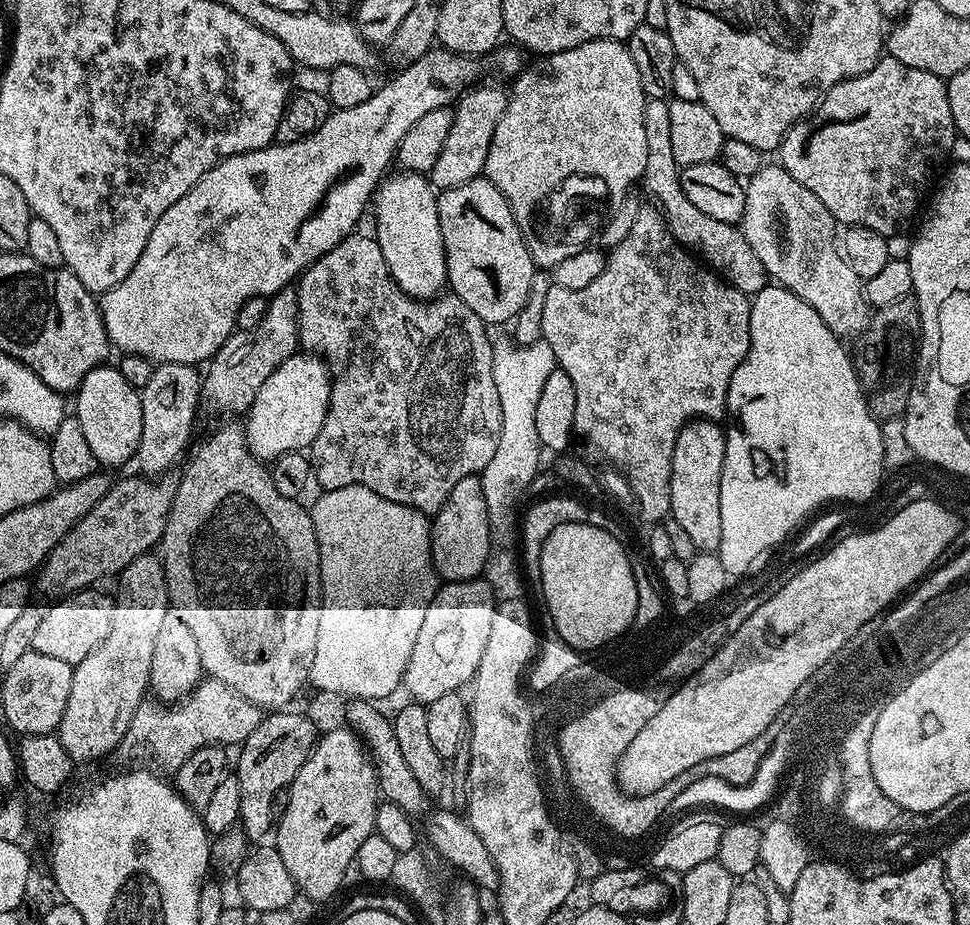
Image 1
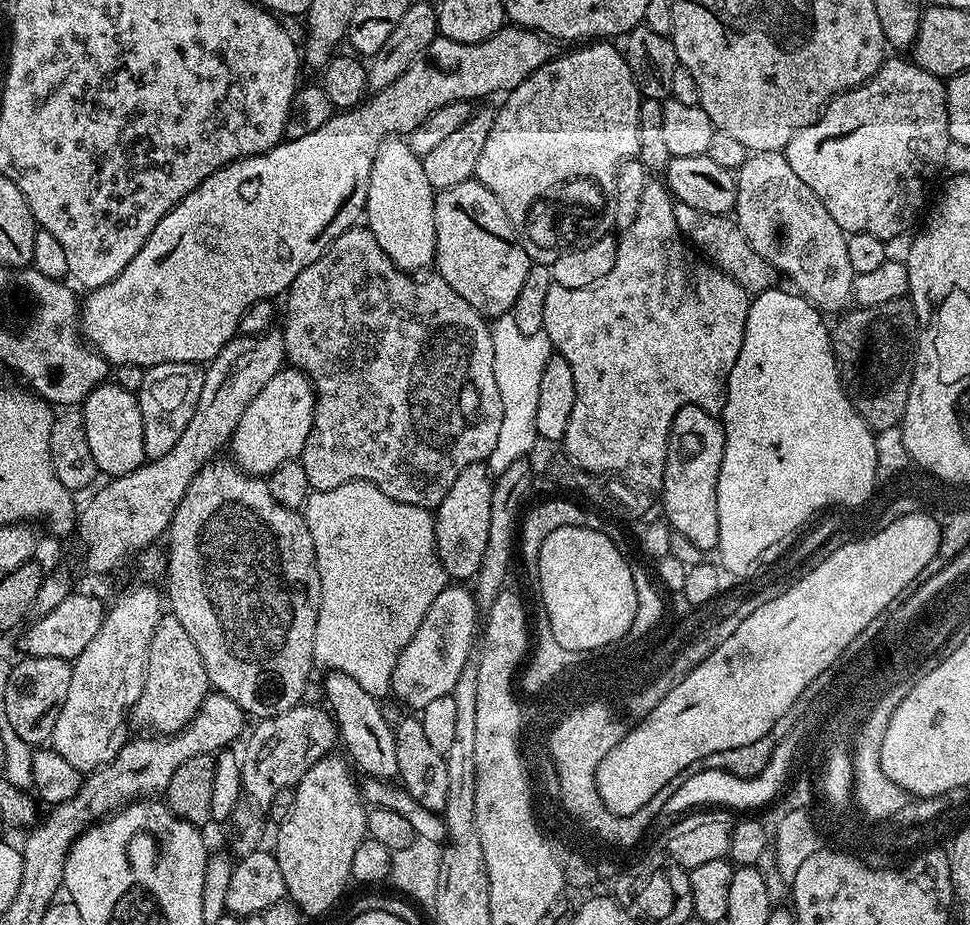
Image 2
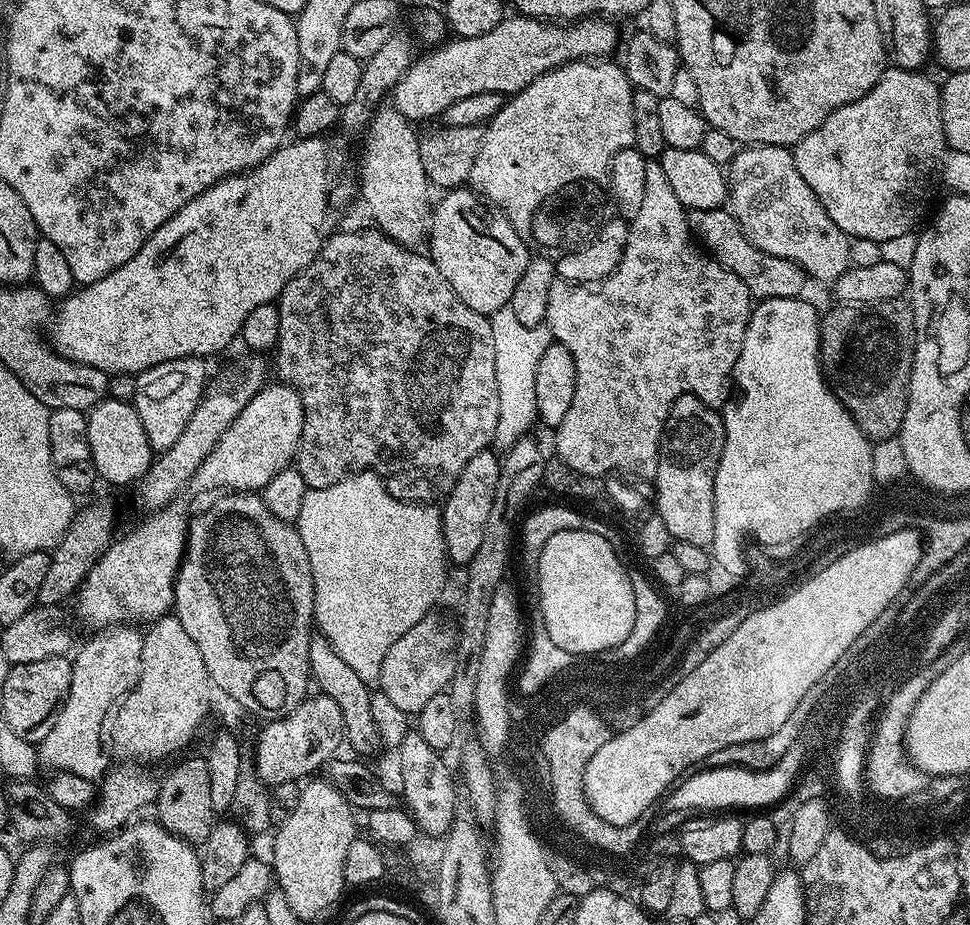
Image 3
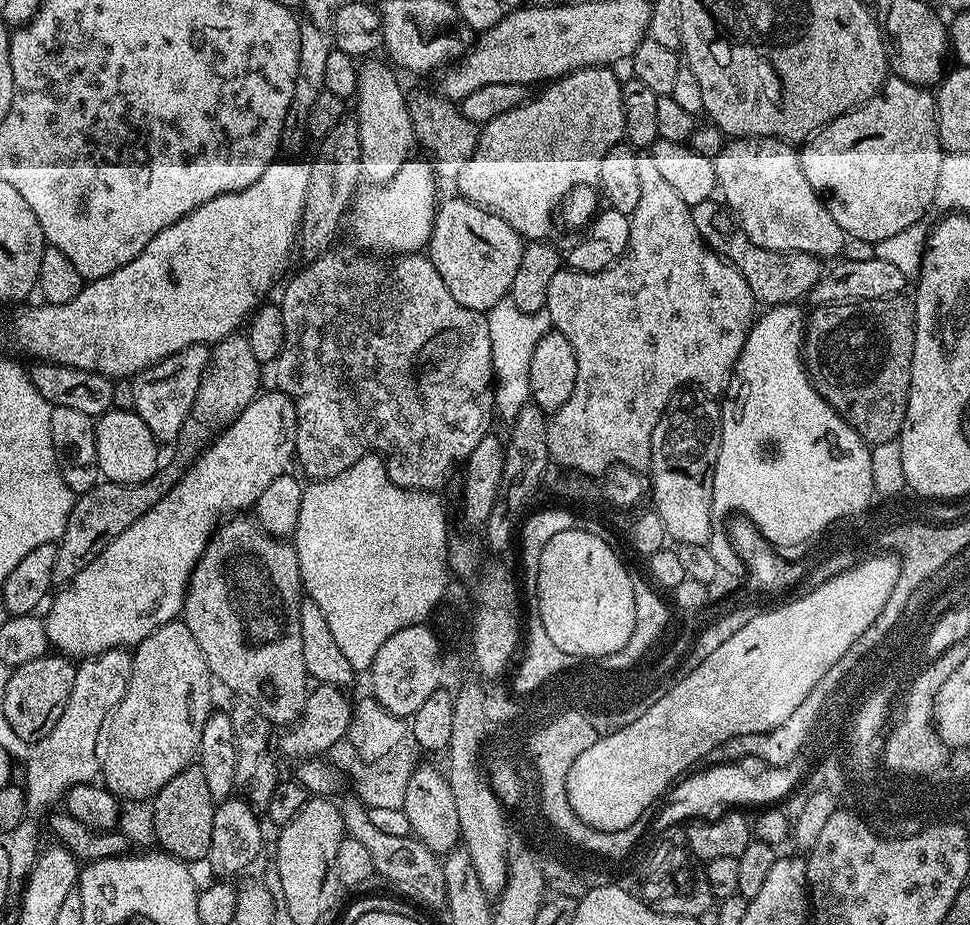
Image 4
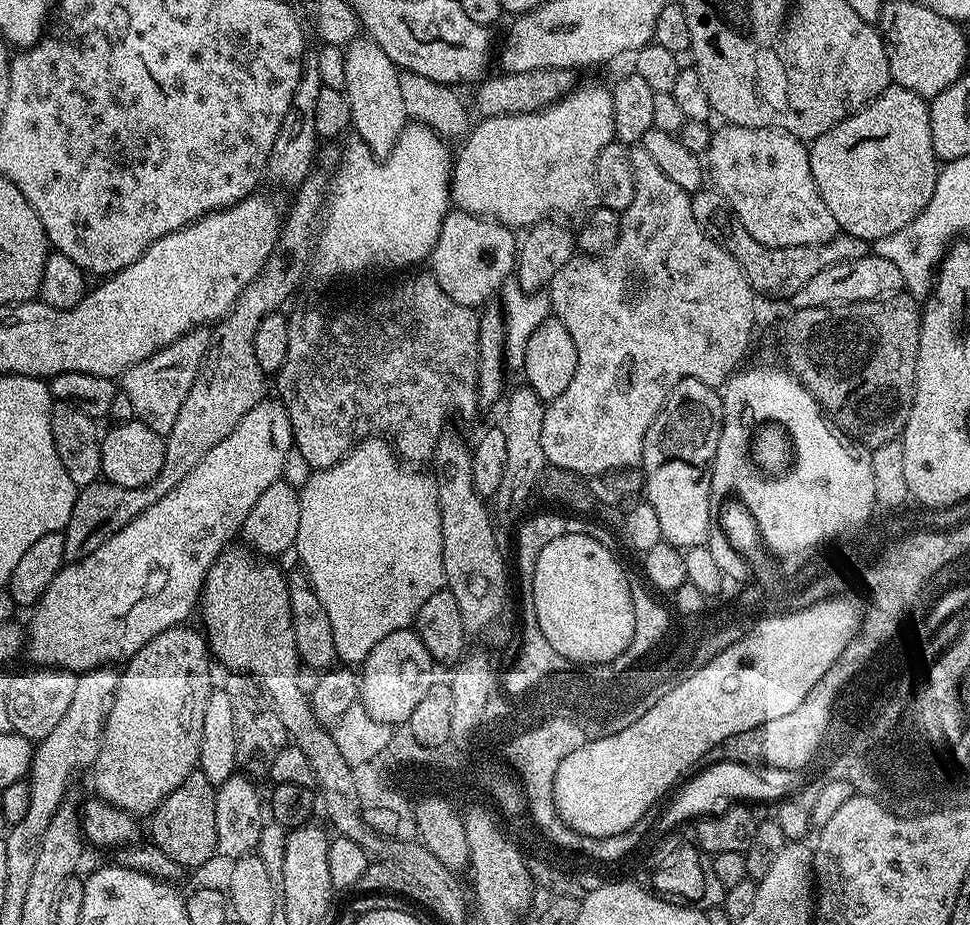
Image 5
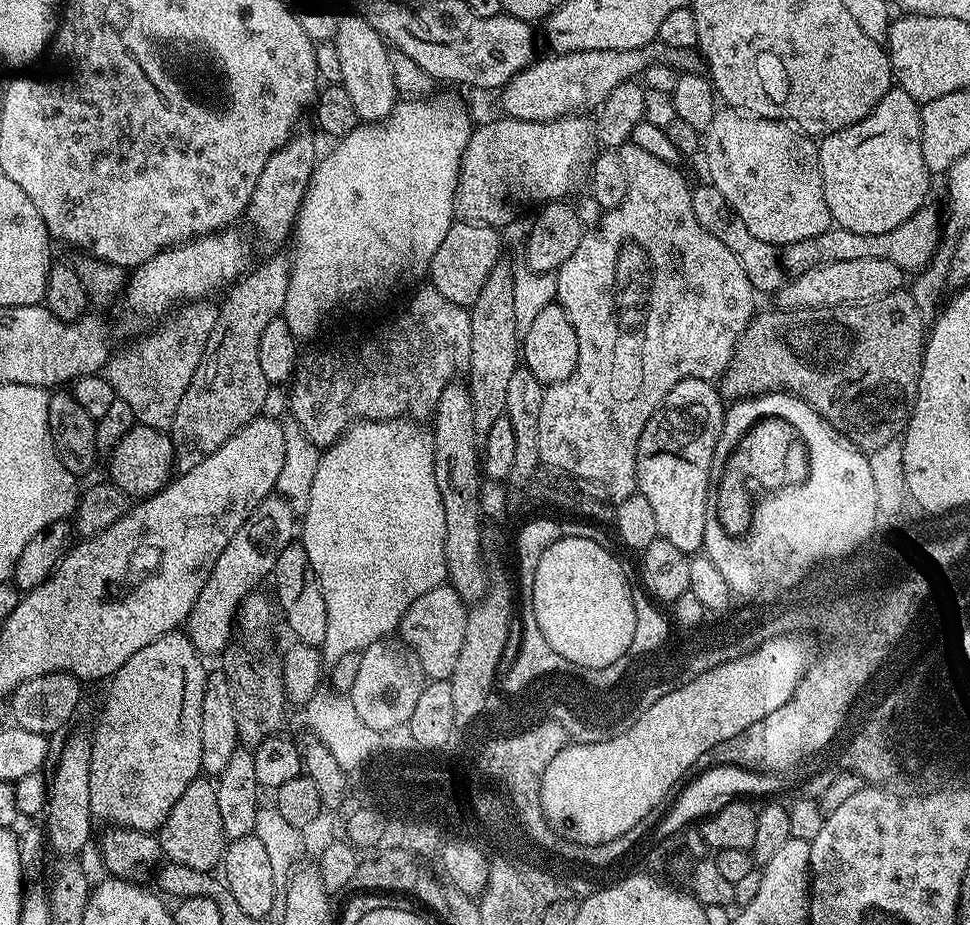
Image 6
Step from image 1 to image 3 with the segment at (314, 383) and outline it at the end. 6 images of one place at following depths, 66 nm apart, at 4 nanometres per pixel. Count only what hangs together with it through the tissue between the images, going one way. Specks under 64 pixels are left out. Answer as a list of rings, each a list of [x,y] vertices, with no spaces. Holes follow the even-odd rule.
[[[265,383],[260,392],[246,402],[246,410],[230,422],[230,430],[218,438],[218,446],[210,450],[206,462],[202,462],[192,475],[191,491],[215,493],[227,490],[256,494],[268,485],[274,474],[286,470],[295,461],[304,421],[302,398],[288,384],[272,383]]]

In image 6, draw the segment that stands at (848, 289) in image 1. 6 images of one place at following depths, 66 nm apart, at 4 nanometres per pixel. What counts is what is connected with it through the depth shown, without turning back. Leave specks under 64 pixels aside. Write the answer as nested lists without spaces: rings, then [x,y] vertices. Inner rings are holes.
[[[724,106],[702,133],[702,160],[708,163],[711,187],[722,190],[722,198],[746,222],[746,230],[754,238],[789,244],[815,238],[833,227],[822,190],[820,149],[817,141],[799,128]]]

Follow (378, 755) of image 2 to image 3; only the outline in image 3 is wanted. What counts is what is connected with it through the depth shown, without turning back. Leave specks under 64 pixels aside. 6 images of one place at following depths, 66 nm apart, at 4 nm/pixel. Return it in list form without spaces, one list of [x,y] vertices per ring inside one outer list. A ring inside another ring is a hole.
[[[313,635],[310,642],[310,666],[308,667],[310,680],[313,685],[316,684],[323,695],[334,698],[338,702],[338,710],[342,710],[342,722],[344,723],[344,734],[347,747],[352,747],[357,757],[369,758],[380,748],[380,728],[376,725],[376,720],[372,717],[372,696],[370,685],[358,674],[354,674],[354,669],[342,662],[338,658],[338,650],[330,646],[330,642],[324,636]]]

